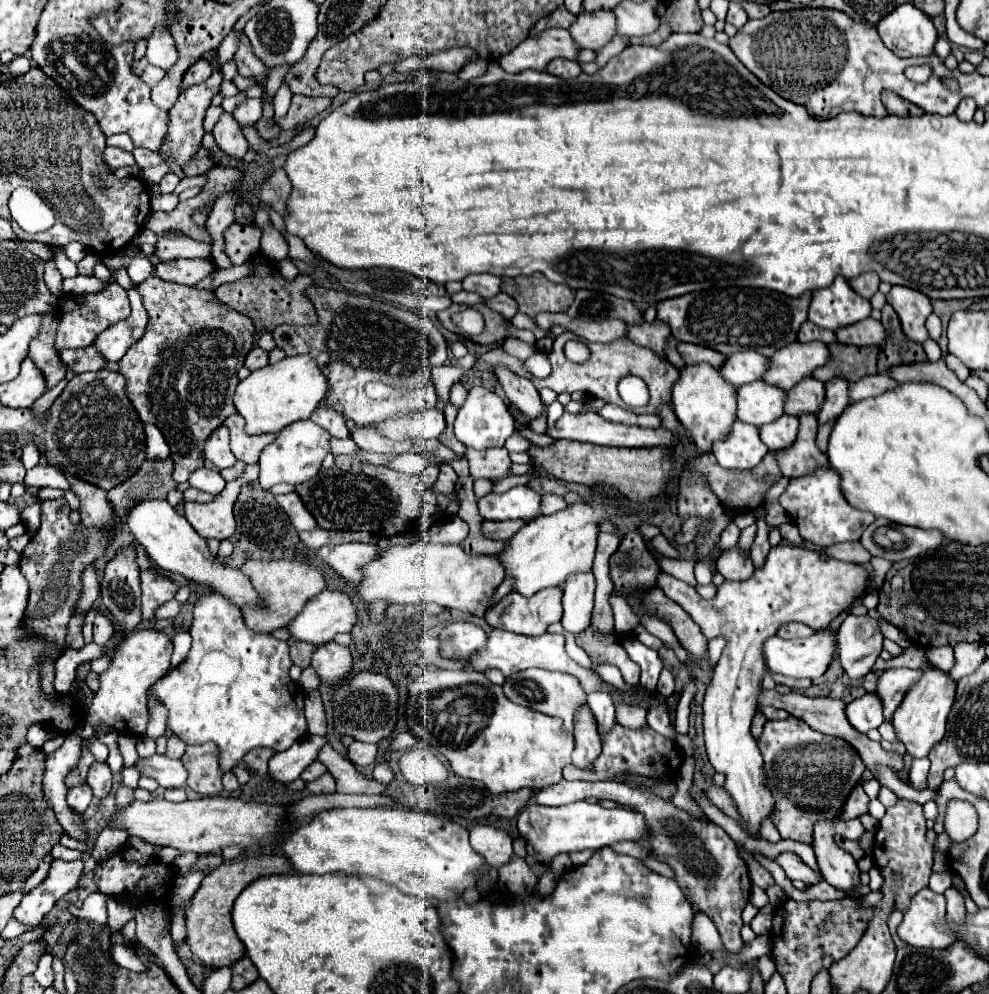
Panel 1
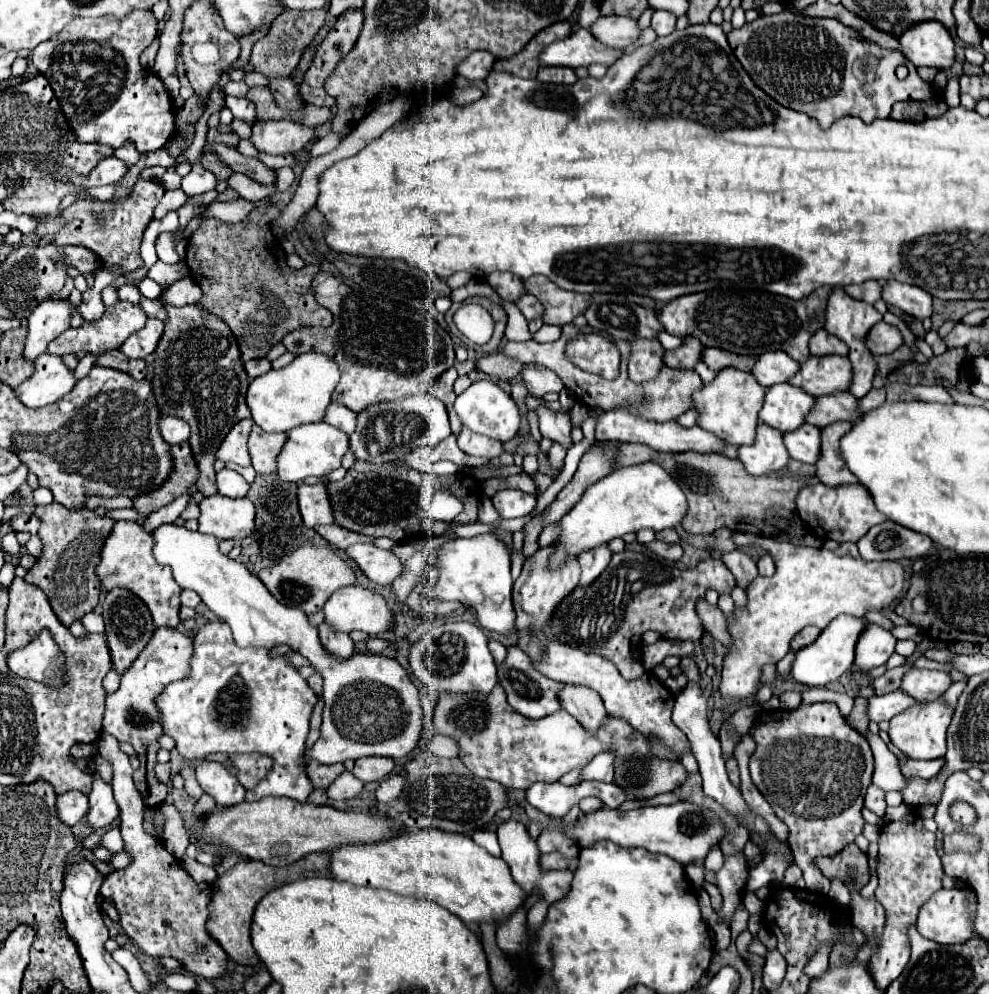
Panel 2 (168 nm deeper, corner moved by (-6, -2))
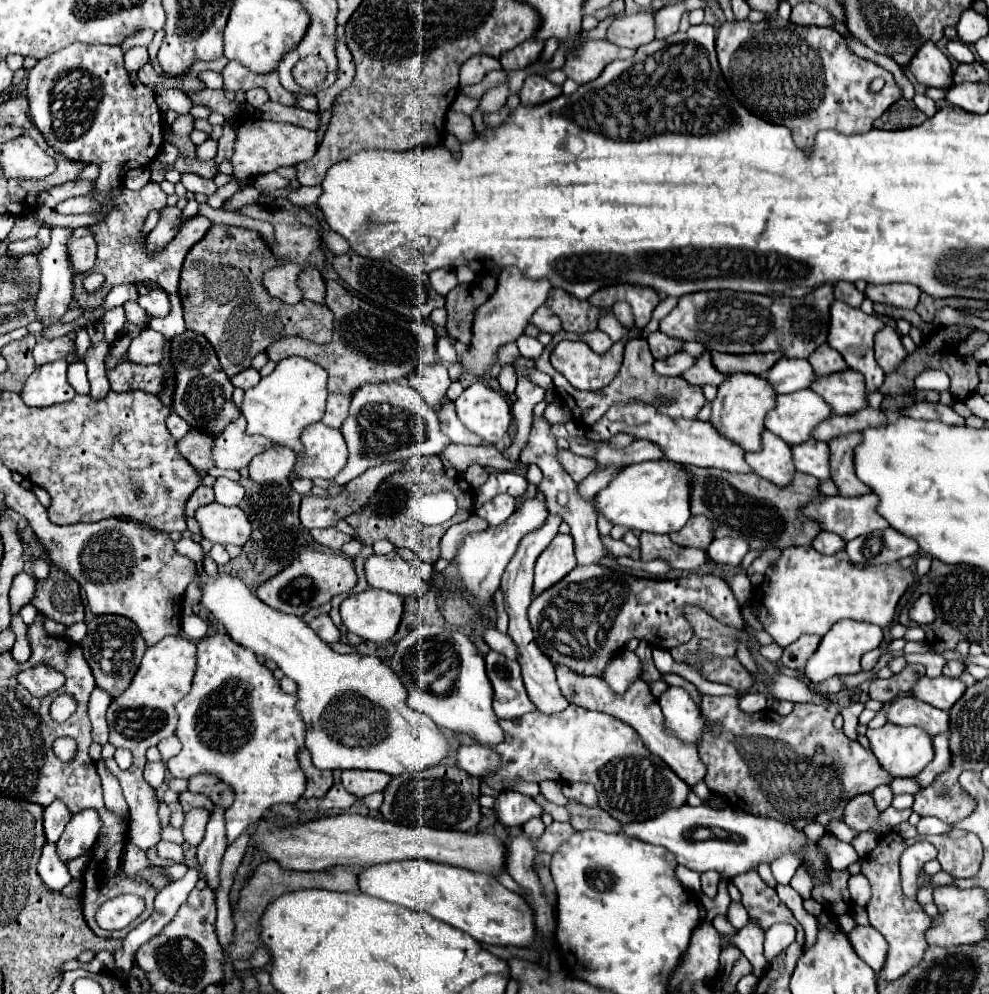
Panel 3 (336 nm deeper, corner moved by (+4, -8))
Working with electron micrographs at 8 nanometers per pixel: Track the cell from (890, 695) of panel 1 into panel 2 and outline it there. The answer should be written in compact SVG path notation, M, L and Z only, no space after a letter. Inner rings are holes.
M912 668L904 680L900 690L904 690L906 694L918 698L918 700L936 700L940 698L950 686L952 686L952 678L946 672L938 672L938 670L920 670L920 668Z

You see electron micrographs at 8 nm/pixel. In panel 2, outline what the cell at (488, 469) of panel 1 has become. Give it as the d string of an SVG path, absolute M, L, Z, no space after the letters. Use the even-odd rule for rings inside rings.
M462 426L460 434L458 434L458 446L470 456L484 456L488 460L494 460L504 452L502 442L482 436L482 434L476 434L476 432L468 430L466 426Z

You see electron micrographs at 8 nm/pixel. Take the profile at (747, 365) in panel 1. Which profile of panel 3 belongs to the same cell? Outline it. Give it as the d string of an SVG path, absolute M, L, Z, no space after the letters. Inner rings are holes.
M780 358L766 372L766 380L778 394L788 394L808 388L810 382L814 380L814 370L806 360Z

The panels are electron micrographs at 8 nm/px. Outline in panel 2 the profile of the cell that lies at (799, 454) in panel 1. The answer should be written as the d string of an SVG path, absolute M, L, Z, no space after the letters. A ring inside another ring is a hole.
M836 422L822 428L822 456L816 464L816 476L826 486L858 482L858 478L846 468L846 462L840 456L840 438L850 432L850 428L850 422Z

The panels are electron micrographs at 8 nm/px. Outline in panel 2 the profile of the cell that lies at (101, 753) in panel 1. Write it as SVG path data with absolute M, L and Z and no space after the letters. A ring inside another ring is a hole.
M102 734L98 740L98 754L114 768L112 788L120 806L120 832L126 844L124 850L132 856L128 868L116 870L104 878L100 894L114 902L120 914L120 926L142 952L148 956L172 956L180 962L180 968L196 978L220 978L230 958L206 930L208 904L214 888L210 884L194 882L182 862L178 862L158 838L144 832L144 802L132 782L132 766L128 756L120 750L120 742L110 734Z

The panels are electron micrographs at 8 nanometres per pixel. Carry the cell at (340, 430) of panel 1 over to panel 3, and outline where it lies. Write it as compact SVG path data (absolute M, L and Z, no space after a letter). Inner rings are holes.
M328 394L328 404L326 404L326 414L322 418L322 424L332 426L332 428L340 428L344 418L348 416L348 406L350 406L348 396Z

